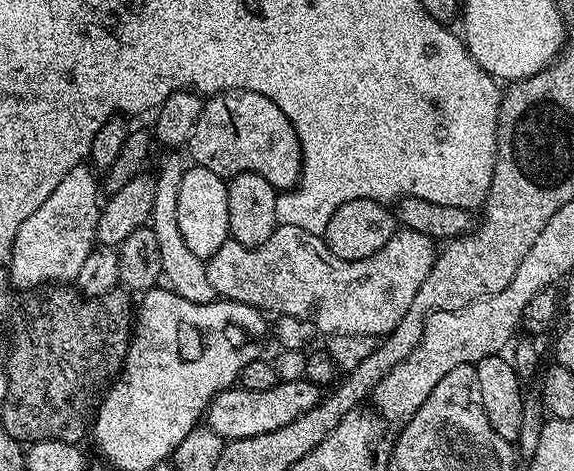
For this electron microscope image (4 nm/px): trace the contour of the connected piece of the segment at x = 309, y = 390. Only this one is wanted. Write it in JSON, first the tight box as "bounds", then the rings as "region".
{"bounds":[207,378,322,440],"region":[[[304,378],[294,382],[278,381],[276,386],[267,388],[263,392],[230,388],[217,394],[209,402],[207,426],[224,440],[263,436],[263,432],[275,432],[275,428],[283,428],[283,424],[291,424],[291,420],[299,420],[299,416],[311,412],[311,408],[315,408],[322,397],[322,387],[306,382]]]}

